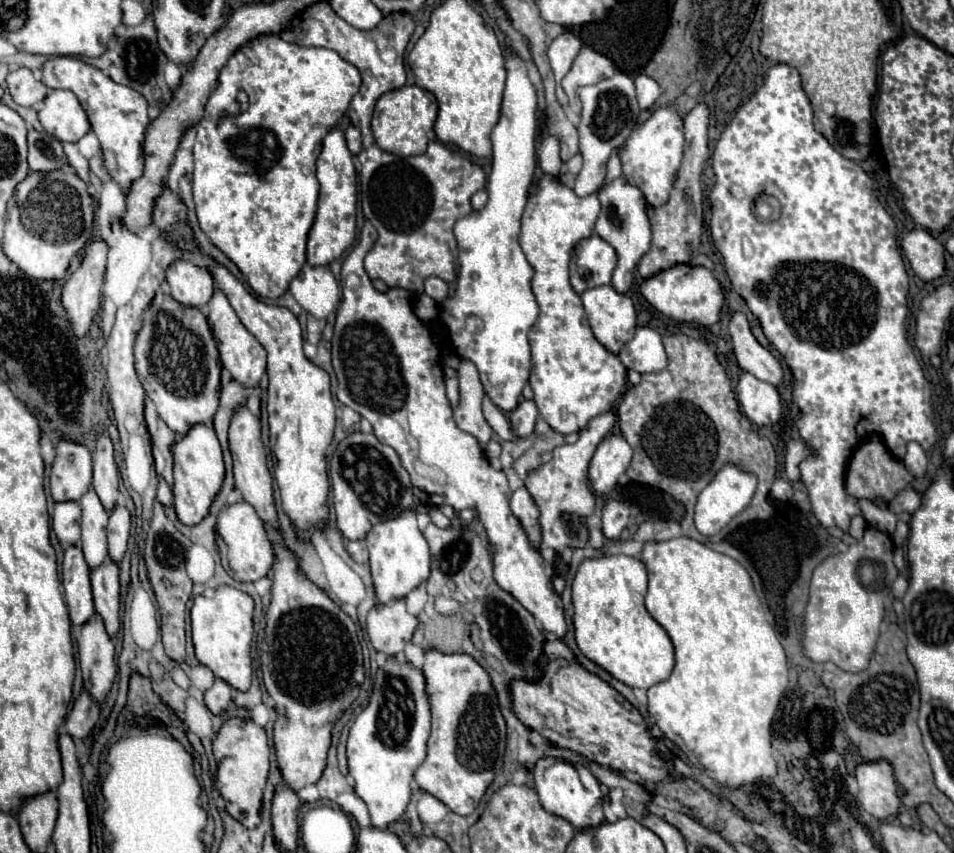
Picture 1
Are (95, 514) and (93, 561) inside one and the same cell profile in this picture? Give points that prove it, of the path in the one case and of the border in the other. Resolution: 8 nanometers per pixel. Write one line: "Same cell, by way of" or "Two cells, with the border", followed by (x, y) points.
Same cell, by way of (95, 532)

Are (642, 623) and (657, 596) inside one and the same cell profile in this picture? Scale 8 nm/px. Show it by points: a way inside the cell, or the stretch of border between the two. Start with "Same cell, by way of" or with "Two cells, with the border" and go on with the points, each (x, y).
Two cells, with the border (641, 560), (648, 574), (648, 592), (644, 603), (651, 618), (663, 627), (663, 630), (667, 632), (675, 647), (675, 667)

